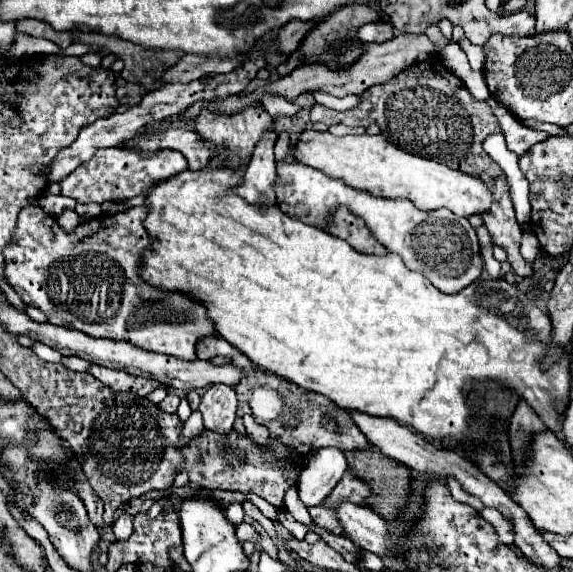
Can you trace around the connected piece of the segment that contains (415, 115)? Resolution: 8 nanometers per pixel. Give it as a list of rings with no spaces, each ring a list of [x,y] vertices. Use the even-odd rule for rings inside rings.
[[[433,55],[427,61],[403,69],[391,83],[371,87],[361,95],[361,103],[349,111],[333,111],[323,105],[313,105],[311,121],[313,123],[321,121],[327,125],[343,123],[349,127],[357,127],[357,125],[369,127],[371,123],[377,123],[381,127],[381,133],[399,149],[409,151],[413,155],[425,155],[451,169],[471,173],[473,177],[483,177],[483,181],[487,181],[487,187],[493,193],[493,203],[489,213],[483,213],[481,217],[491,235],[493,245],[505,249],[507,261],[511,263],[515,275],[529,277],[533,273],[533,267],[525,263],[519,253],[521,227],[515,219],[507,177],[503,169],[483,151],[485,137],[501,131],[497,117],[485,101],[477,101],[467,91],[465,83],[443,65],[439,55]],[[367,95],[369,95],[367,99],[369,103],[365,103]]]

